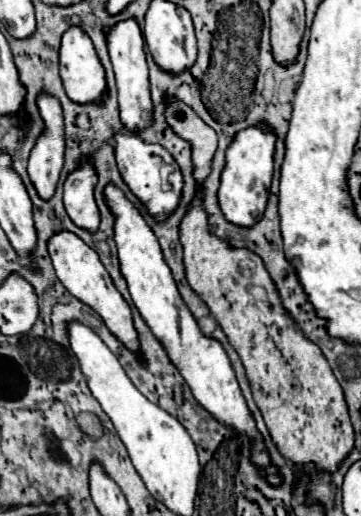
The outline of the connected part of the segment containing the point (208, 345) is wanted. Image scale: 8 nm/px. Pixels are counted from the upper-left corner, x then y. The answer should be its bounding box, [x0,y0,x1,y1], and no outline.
[103,184,281,484]

